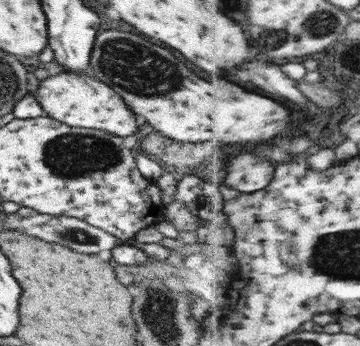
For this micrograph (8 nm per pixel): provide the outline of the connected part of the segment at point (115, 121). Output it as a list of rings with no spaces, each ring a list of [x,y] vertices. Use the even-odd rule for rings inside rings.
[[[62,71],[40,81],[38,89],[32,95],[49,118],[63,122],[67,126],[107,131],[115,136],[129,136],[129,134],[135,134],[137,130],[135,116],[129,112],[121,96],[117,96],[111,88],[103,86],[103,82],[95,78],[75,76]]]

